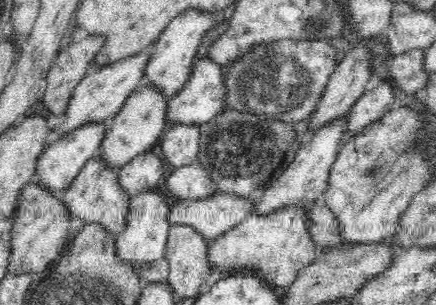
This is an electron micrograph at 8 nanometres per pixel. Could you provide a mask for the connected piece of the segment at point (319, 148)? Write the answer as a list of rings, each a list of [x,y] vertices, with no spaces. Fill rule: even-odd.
[[[348,114],[336,117],[306,137],[296,151],[293,163],[284,169],[276,181],[263,187],[264,195],[262,195],[262,201],[256,206],[254,215],[272,214],[275,210],[284,208],[304,208],[312,205],[318,199],[321,200],[329,184],[329,171],[343,146],[341,141],[346,143],[350,138],[348,133],[345,133],[347,117]]]

